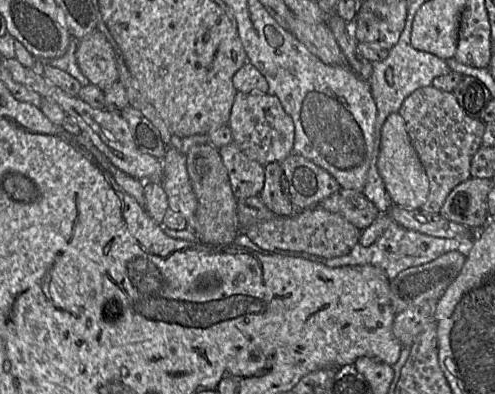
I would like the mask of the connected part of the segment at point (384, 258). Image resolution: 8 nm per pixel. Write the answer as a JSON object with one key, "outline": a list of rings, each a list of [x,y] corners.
{"outline":[[[393,222],[385,232],[369,247],[357,244],[347,255],[326,259],[322,257],[323,265],[328,268],[344,266],[372,265],[381,269],[391,281],[401,271],[428,263],[444,253],[453,250],[463,251],[465,242],[457,239],[438,238],[409,230]]]}

